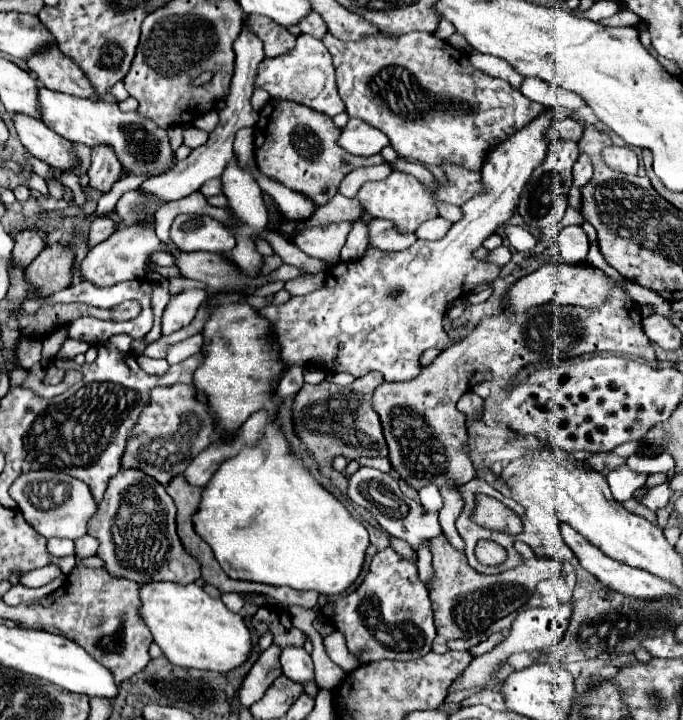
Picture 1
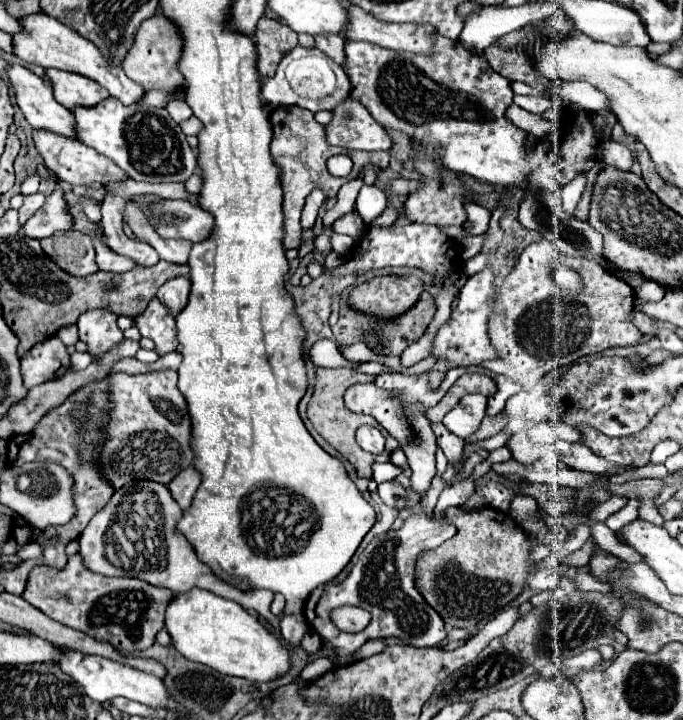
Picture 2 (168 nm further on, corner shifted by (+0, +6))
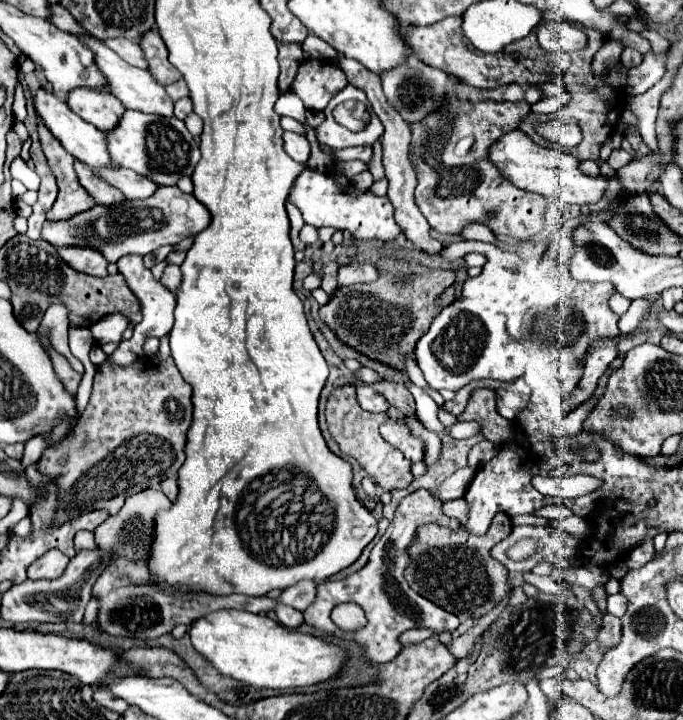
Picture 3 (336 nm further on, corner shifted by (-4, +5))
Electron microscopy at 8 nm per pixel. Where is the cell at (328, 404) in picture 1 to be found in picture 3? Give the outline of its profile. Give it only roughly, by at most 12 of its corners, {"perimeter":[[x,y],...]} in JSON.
{"perimeter":[[352,385],[332,391],[326,421],[340,451],[384,491],[406,489],[412,463],[382,439],[384,415]]}

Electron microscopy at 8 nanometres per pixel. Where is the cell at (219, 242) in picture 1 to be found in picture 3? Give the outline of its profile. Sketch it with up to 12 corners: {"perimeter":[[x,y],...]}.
{"perimeter":[[178,187],[42,225],[108,263],[196,237],[208,209]]}

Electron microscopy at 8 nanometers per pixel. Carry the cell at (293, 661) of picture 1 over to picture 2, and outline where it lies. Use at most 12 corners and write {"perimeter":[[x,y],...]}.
{"perimeter":[[302,614],[280,620],[282,638],[290,646],[300,646],[308,630]]}

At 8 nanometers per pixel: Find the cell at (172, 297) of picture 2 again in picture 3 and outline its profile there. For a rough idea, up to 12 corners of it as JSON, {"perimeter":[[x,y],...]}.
{"perimeter":[[168,265],[160,279],[176,293],[182,281],[180,267]]}

